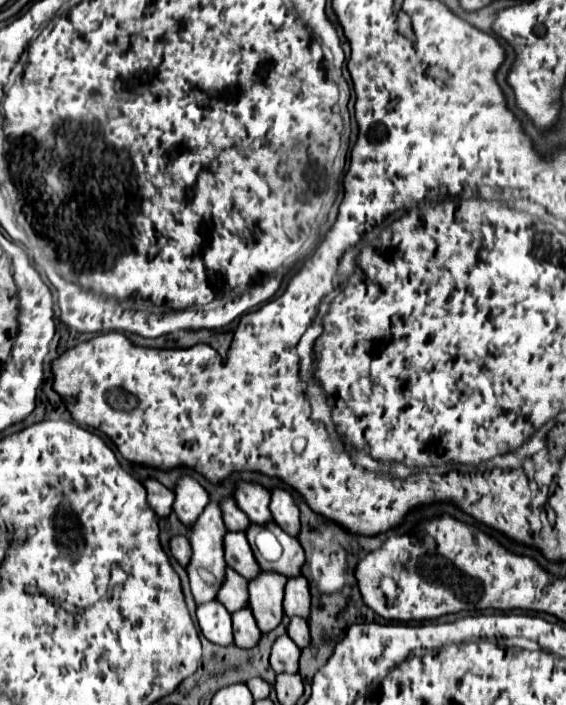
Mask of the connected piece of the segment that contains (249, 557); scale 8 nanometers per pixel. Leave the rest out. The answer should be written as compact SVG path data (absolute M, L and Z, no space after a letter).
M229 532L225 536L225 560L235 572L243 574L247 580L253 580L261 572L243 532Z

